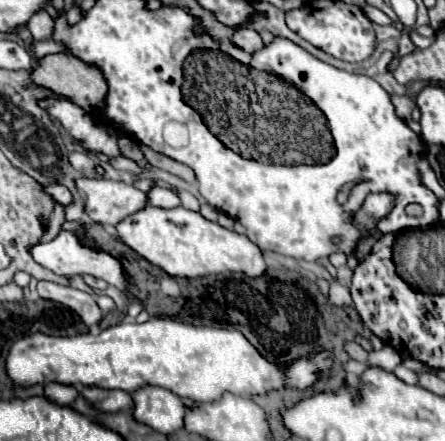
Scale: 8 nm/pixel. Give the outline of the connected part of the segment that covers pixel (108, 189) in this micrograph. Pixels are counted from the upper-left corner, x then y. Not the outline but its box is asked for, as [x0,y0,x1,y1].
[77,178,149,226]

